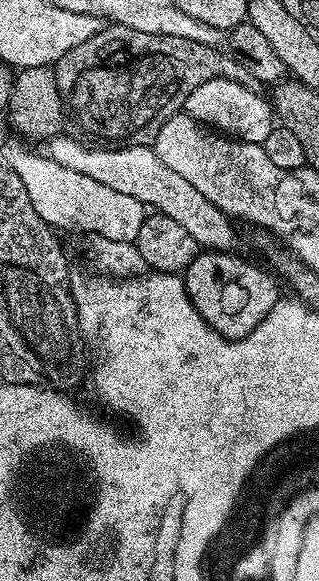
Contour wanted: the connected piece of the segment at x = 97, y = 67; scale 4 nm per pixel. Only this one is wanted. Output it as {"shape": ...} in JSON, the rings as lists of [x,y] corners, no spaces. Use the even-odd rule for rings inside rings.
{"shape":[[[110,24],[99,29],[96,36],[76,44],[70,52],[64,52],[52,69],[56,76],[56,88],[72,111],[72,118],[82,125],[87,139],[95,138],[98,144],[150,146],[163,124],[176,113],[176,107],[182,108],[189,93],[205,81],[227,78],[250,90],[259,89],[260,84],[248,68],[241,66],[229,53],[221,54],[220,51],[212,46],[196,44],[196,40],[180,40],[180,36],[156,36],[152,32],[136,32],[132,28]]]}

